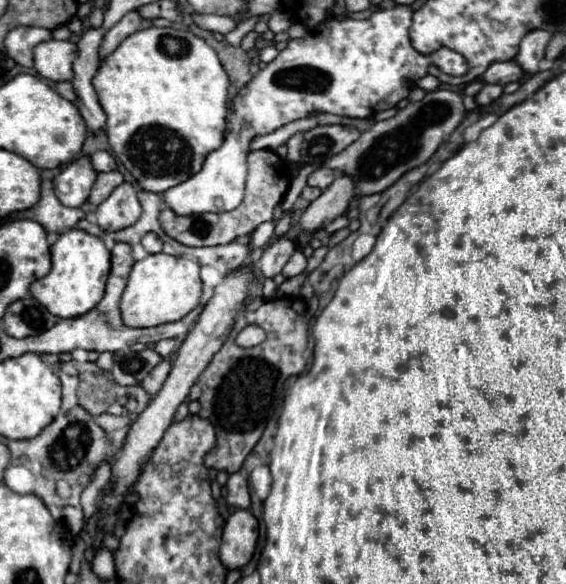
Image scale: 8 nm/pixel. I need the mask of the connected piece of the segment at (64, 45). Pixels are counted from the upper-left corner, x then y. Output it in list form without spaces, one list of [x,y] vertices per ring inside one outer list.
[[[47,40],[35,46],[33,60],[35,70],[53,82],[73,78],[73,60],[77,56],[77,46],[69,40]]]

